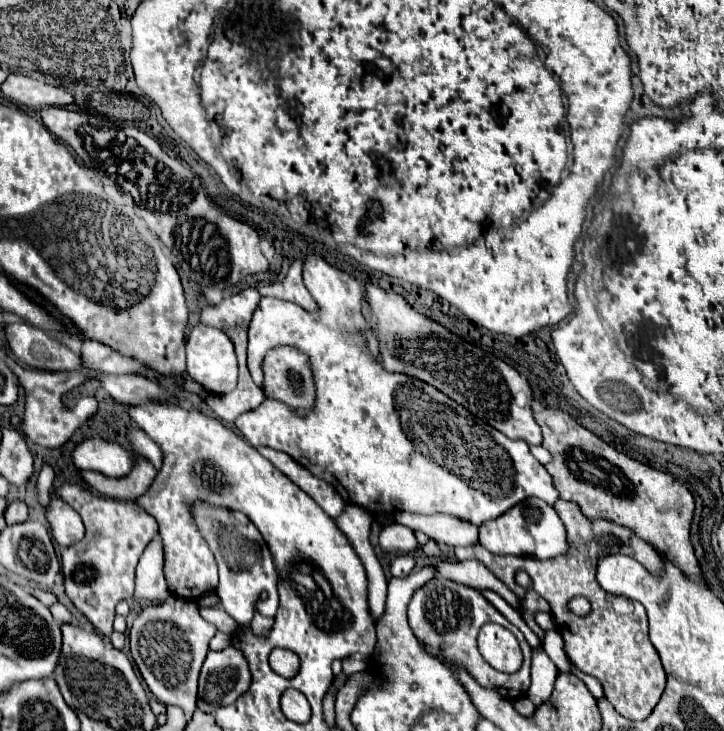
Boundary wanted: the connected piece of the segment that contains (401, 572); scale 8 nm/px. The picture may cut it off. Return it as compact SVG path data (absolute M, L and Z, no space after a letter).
M402 554L402 556L394 558L392 564L390 564L390 572L392 572L392 576L396 576L396 578L408 576L408 574L412 572L412 568L414 568L414 558L408 556L408 554Z

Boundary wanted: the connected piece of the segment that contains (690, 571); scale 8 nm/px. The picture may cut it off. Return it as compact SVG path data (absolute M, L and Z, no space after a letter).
M544 408L534 416L544 434L542 446L554 458L550 464L546 464L546 470L552 474L560 498L576 502L582 514L590 520L602 518L630 528L658 554L664 554L664 558L678 566L690 580L706 584L690 542L690 526L696 506L688 488L684 488L670 474L620 454L596 434L580 426L568 412Z

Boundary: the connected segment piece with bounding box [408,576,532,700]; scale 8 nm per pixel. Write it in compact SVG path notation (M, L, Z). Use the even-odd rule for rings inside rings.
M436 576L414 592L414 596L408 604L408 620L410 620L410 628L412 628L414 636L418 638L418 642L422 642L426 652L430 656L438 658L444 666L466 670L472 678L476 678L476 682L480 686L484 686L488 690L496 690L506 700L522 698L524 692L528 690L528 684L530 684L530 654L532 654L530 644L526 642L524 634L514 624L510 624L476 588L446 580L442 576ZM486 622L502 624L514 636L518 636L518 642L520 642L522 652L524 652L524 664L518 672L514 672L514 674L498 672L478 652L476 636L478 636L478 630Z

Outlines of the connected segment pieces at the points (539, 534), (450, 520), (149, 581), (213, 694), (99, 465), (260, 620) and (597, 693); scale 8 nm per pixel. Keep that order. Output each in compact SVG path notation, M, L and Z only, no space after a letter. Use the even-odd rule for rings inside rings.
M528 498L496 520L488 520L480 526L480 544L492 554L514 554L514 556L534 556L534 558L556 558L570 550L566 528L550 504L540 498Z
M398 512L394 516L398 524L412 528L414 532L422 530L428 538L442 542L446 546L470 546L478 540L478 526L466 520L458 520L450 514L434 514L434 516L420 516Z
M158 533L146 546L136 568L136 602L164 602L170 596L170 590L164 580L163 566L164 550Z
M228 646L228 648L218 650L218 652L210 650L206 660L204 660L202 672L200 672L200 684L198 684L200 700L198 700L198 708L202 712L214 714L216 708L236 702L250 688L250 682L252 682L252 674L250 674L250 668L248 668L248 660L246 660L246 656L244 656L244 652L240 648Z
M96 437L76 445L72 462L80 470L96 470L104 476L120 478L134 468L136 458L118 443Z
M254 616L252 620L252 632L256 636L266 636L270 630L272 630L272 624L274 624L274 618L266 618L266 616Z
M574 668L574 674L576 674L580 680L586 682L587 688L597 700L604 696L603 688L596 678L592 678L592 676L588 676L588 674L580 674L580 670L576 670L576 668Z

